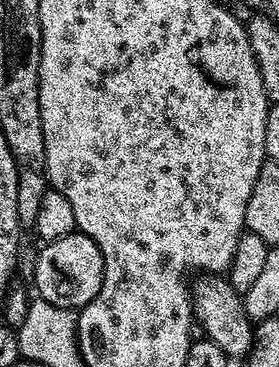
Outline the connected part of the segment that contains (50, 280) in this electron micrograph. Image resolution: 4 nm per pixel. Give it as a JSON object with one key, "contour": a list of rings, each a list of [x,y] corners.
{"contour":[[[73,232],[62,236],[62,240],[54,240],[43,247],[44,251],[36,258],[36,291],[41,298],[50,304],[58,304],[58,308],[79,311],[102,288],[104,279],[104,257],[84,234]]]}

